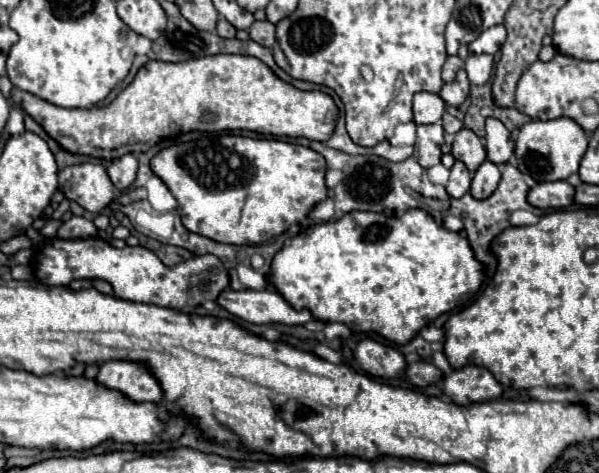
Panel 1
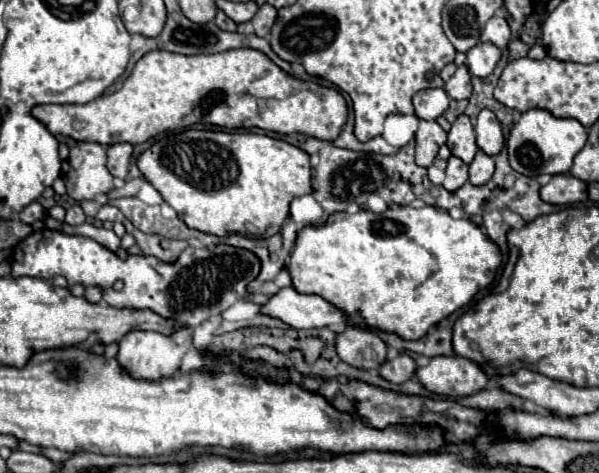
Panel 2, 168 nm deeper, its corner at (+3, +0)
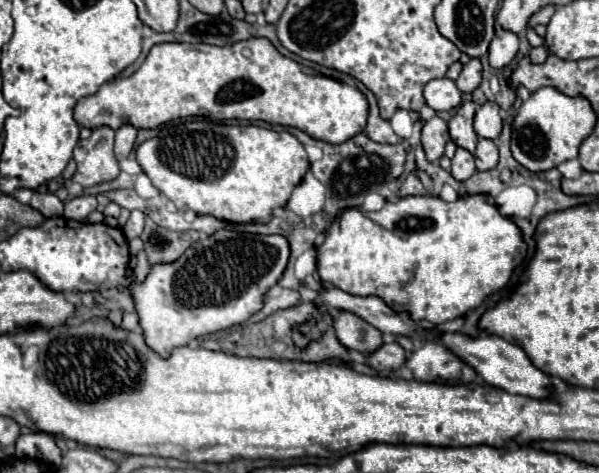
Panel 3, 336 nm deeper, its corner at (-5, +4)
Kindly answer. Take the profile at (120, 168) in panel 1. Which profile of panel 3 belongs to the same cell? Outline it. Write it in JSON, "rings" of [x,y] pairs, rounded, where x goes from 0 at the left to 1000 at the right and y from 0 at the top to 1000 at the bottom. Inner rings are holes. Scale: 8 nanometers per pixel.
{"rings":[[[207,264],[194,277],[194,307],[190,307],[190,323],[194,323],[194,336],[204,340],[217,328],[217,319],[224,315],[224,302],[227,302],[227,273],[217,268],[217,264]]]}

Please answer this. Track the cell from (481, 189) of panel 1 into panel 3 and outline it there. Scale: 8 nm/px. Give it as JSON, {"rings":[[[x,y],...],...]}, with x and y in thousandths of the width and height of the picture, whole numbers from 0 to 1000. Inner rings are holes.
{"rings":[[[801,294],[795,311],[795,357],[798,362],[818,362],[831,349],[831,311],[818,294]]]}

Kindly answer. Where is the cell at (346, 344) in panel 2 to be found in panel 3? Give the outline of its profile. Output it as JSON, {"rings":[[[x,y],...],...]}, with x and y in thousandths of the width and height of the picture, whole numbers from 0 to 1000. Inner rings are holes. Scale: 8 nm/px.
{"rings":[[[568,658],[564,674],[558,670],[558,696],[561,696],[564,721],[578,738],[601,742],[608,751],[624,746],[641,725],[638,704],[628,691],[621,691],[618,683],[611,683],[608,674],[581,658]]]}

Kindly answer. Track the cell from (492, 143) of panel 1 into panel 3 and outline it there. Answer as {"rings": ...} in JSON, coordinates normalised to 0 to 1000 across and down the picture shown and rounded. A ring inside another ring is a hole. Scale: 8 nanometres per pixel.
{"rings":[[[808,218],[798,226],[795,247],[791,247],[791,273],[801,290],[828,298],[838,281],[838,247],[835,247],[835,226],[828,218]]]}

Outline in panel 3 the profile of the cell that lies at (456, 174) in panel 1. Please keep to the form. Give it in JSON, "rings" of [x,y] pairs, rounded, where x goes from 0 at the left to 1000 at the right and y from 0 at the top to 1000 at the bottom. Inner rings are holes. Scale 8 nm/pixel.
{"rings":[[[765,315],[761,319],[761,328],[758,328],[758,336],[755,336],[755,357],[751,357],[751,366],[755,366],[755,374],[761,378],[761,383],[778,383],[778,378],[785,378],[791,366],[795,366],[795,349],[791,349],[791,332],[788,332],[788,323],[781,323],[778,315]]]}

